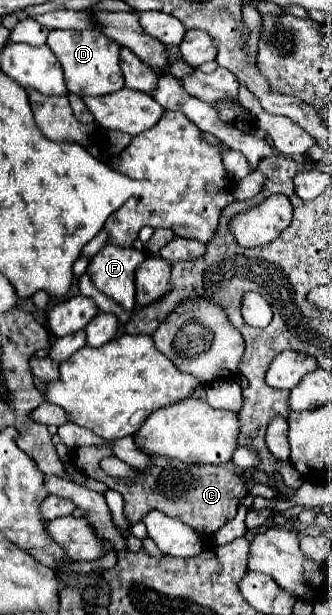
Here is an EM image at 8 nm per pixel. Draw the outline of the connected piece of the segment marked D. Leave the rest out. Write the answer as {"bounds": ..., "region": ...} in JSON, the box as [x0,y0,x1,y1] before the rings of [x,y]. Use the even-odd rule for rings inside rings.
{"bounds":[45,30,123,96],"region":[[[51,30],[45,42],[57,56],[65,86],[77,96],[103,96],[123,88],[123,70],[121,70],[121,46],[113,40],[107,40],[99,30]]]}

